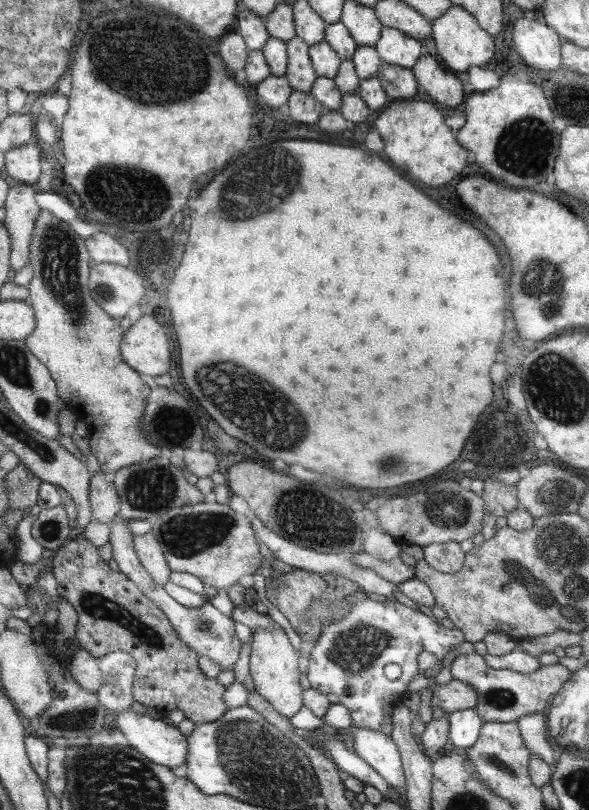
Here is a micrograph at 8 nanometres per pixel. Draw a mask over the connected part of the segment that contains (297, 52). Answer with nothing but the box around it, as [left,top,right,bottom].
[285,37,318,92]

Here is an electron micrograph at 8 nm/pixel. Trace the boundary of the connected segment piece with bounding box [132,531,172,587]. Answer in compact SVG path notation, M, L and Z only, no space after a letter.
M146 532L142 536L132 536L132 543L134 543L134 551L146 572L150 574L152 581L164 587L170 581L172 569L168 566L168 561L153 532Z

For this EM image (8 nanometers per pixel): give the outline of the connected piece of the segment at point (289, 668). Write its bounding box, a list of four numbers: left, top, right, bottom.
[250,625,302,718]

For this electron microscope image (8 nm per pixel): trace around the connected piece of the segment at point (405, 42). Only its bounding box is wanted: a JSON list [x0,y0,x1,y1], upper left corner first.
[375,27,422,69]

